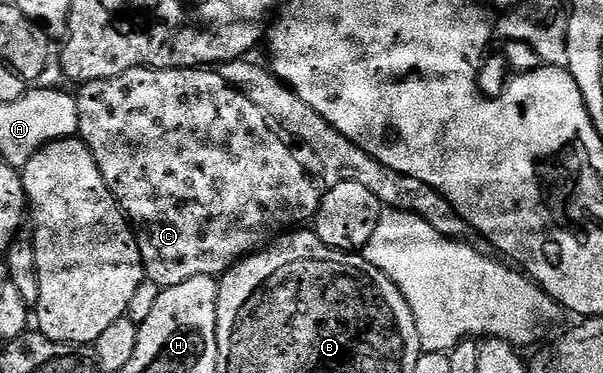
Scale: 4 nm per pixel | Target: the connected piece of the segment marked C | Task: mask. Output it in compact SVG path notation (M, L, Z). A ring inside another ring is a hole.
M141 66L124 72L120 76L92 80L85 83L79 90L82 91L77 91L76 94L78 100L77 137L81 138L83 144L92 152L112 196L118 201L118 207L133 223L132 229L142 253L142 267L146 270L146 277L151 278L156 285L165 288L184 284L184 280L192 280L192 276L218 278L225 274L235 262L245 258L247 254L255 253L263 244L277 239L291 227L298 228L309 223L318 213L318 206L322 203L320 189L318 190L317 184L306 175L301 160L286 147L287 139L266 119L264 112L260 112L260 108L256 108L256 104L248 100L248 96L244 96L236 88L228 85L217 69L154 70L151 66Z

